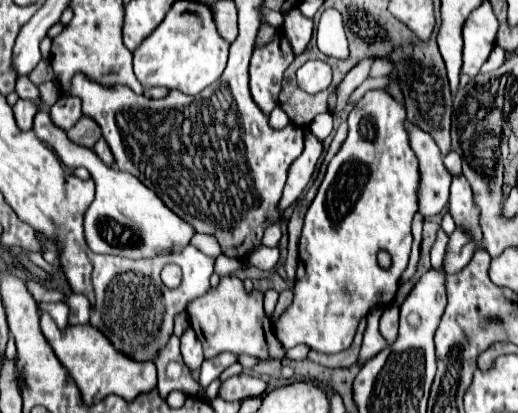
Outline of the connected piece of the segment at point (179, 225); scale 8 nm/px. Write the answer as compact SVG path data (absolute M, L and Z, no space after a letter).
M38 110L34 116L36 136L46 142L68 168L88 168L96 182L96 198L84 214L84 234L92 252L98 254L116 254L126 258L152 258L162 252L180 252L192 238L194 228L184 224L174 212L170 212L164 202L146 188L136 176L120 172L106 166L90 148L80 148L72 144L64 130L56 128L48 116L48 110Z

